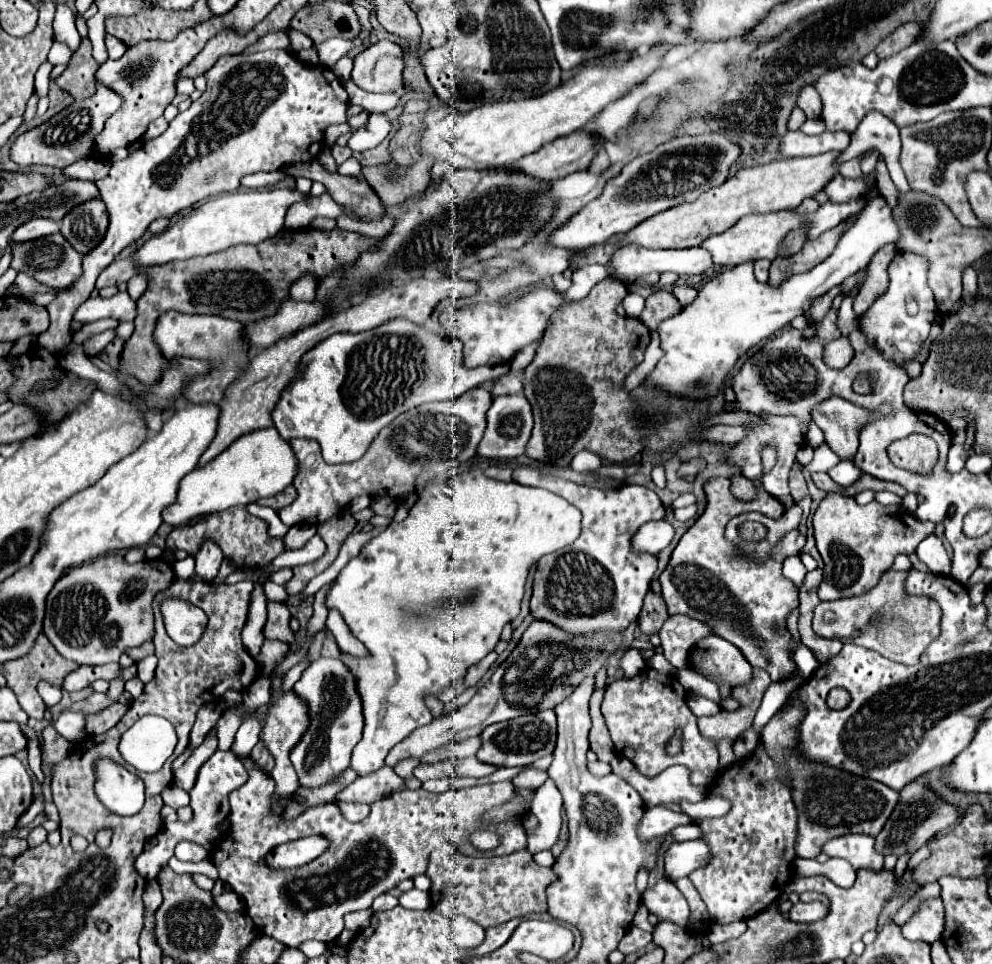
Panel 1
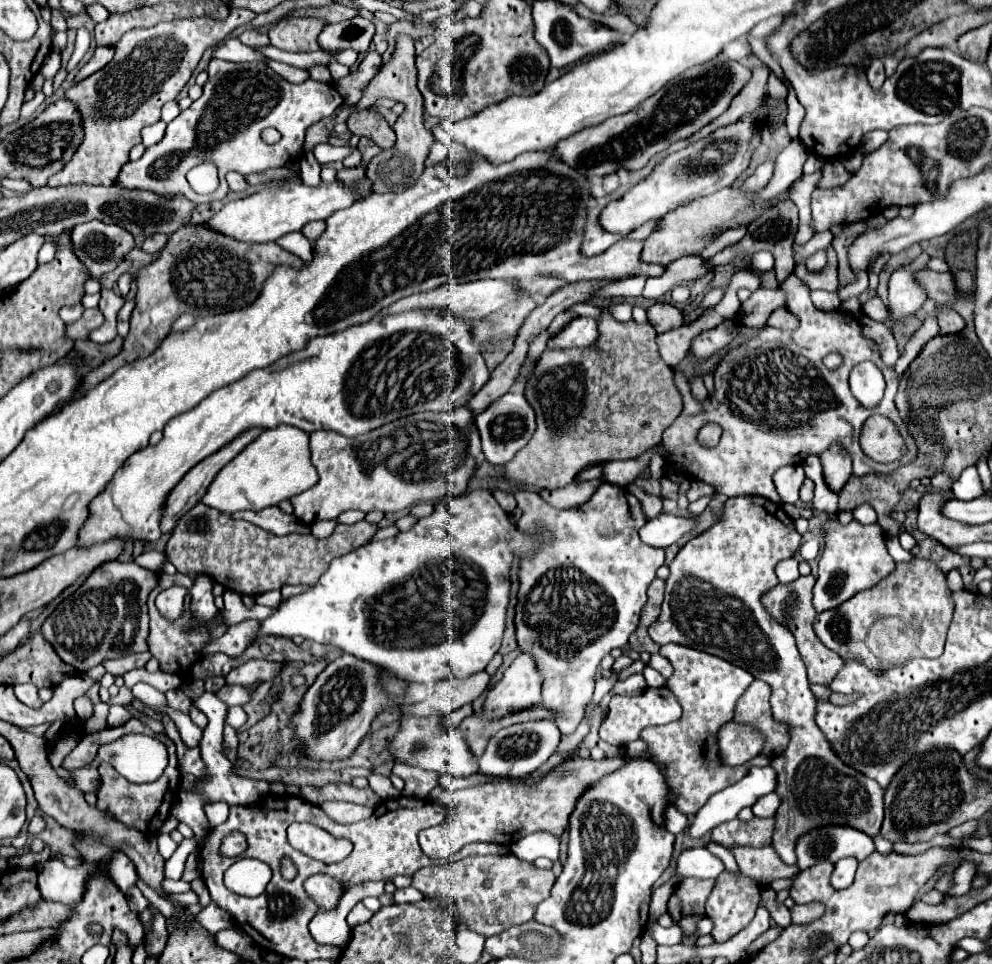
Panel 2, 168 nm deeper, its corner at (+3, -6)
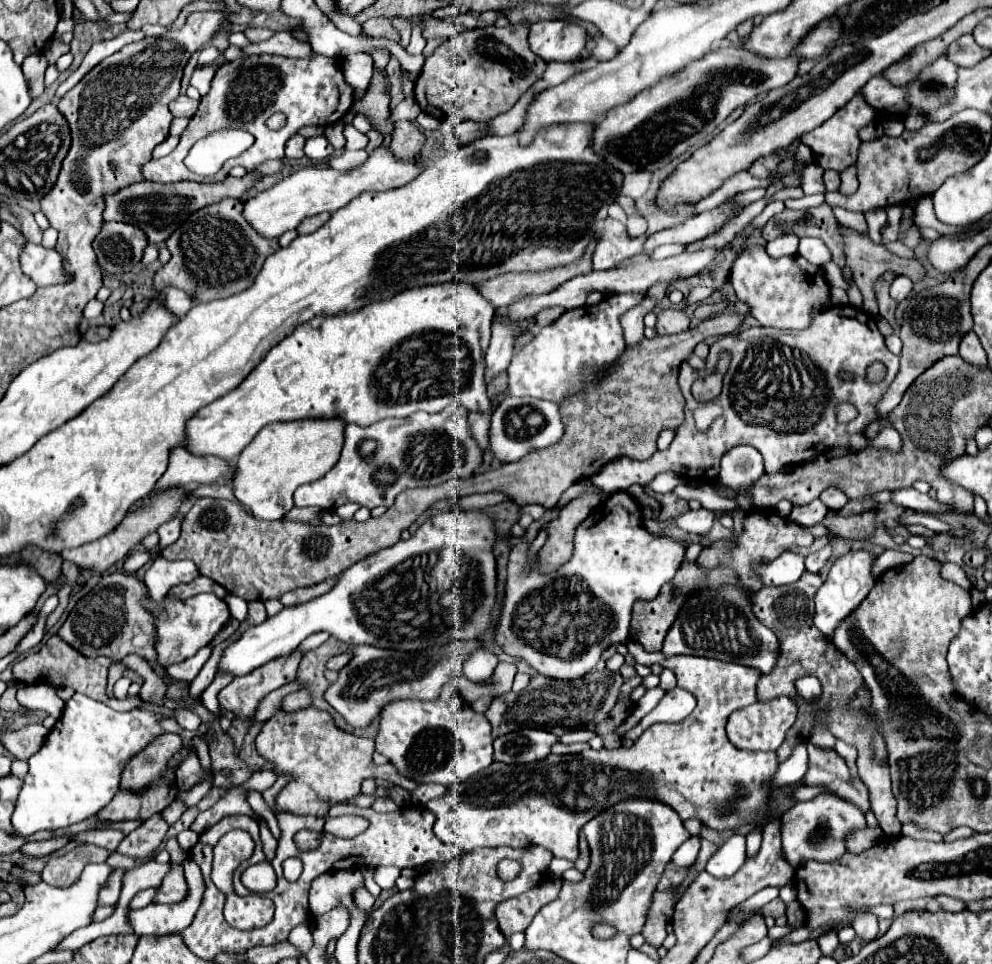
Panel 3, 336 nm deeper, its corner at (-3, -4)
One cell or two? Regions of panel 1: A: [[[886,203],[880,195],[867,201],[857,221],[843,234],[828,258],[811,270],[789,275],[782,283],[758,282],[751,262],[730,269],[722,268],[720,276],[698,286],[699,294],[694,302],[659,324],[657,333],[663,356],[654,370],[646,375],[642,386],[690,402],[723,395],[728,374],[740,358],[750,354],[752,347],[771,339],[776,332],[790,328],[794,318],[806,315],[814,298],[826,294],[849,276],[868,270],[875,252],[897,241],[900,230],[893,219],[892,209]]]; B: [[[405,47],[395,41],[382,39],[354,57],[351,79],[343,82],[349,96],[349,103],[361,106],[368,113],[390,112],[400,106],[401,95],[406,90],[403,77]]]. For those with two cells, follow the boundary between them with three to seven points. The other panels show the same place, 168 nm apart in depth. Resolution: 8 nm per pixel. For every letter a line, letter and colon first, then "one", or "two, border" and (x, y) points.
A: one
B: two, border (351, 78), (357, 85), (367, 91), (399, 92), (401, 94)

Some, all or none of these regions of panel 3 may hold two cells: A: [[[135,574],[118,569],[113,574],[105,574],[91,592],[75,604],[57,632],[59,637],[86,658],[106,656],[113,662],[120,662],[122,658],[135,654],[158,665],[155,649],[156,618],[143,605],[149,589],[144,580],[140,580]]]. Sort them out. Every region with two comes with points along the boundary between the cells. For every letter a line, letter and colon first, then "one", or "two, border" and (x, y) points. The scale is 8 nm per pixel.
A: one

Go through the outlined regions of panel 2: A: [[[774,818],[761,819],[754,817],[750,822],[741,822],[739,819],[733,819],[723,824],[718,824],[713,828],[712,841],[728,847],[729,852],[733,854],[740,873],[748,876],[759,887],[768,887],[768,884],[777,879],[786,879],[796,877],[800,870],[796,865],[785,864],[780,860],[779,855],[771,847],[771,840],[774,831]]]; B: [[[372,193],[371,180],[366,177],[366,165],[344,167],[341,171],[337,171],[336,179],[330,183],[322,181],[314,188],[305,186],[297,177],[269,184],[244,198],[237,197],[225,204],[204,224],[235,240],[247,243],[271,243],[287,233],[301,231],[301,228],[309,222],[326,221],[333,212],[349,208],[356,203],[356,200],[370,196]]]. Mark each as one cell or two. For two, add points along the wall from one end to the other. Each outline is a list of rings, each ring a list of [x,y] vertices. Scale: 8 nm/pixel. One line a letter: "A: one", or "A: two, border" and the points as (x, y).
A: two, border (770, 845), (763, 847), (732, 845), (728, 847)
B: two, border (365, 177), (363, 176), (353, 181), (336, 179)

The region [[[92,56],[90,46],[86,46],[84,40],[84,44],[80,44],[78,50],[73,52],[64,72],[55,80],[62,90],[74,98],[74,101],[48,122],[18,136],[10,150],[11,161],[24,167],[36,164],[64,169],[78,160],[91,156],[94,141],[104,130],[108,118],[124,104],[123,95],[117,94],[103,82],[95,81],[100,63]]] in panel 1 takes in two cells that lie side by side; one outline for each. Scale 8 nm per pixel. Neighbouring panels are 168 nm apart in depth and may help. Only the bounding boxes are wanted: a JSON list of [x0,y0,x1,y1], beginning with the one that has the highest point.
[[55,40,100,101],[10,81,124,169]]

